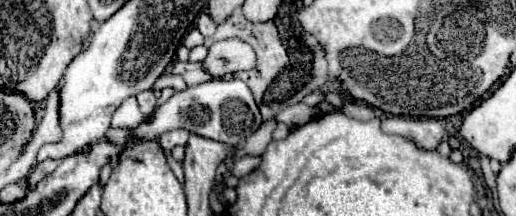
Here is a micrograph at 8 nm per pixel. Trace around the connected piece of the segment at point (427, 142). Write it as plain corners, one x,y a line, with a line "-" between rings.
389,117
381,121
383,131
413,139
423,149
437,149
445,137
445,129
439,119
411,119
411,117

